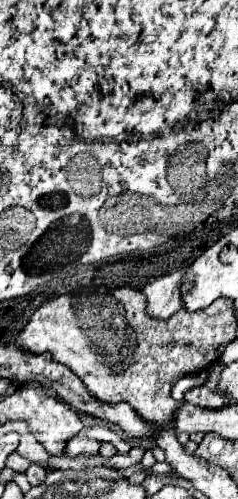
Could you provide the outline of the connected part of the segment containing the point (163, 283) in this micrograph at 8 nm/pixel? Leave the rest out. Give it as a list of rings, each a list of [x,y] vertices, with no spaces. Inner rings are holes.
[[[181,268],[173,274],[167,274],[163,278],[157,278],[141,290],[147,298],[147,314],[151,318],[167,320],[181,308],[179,306],[179,292],[175,290],[175,284],[183,276],[183,270],[185,268]]]

